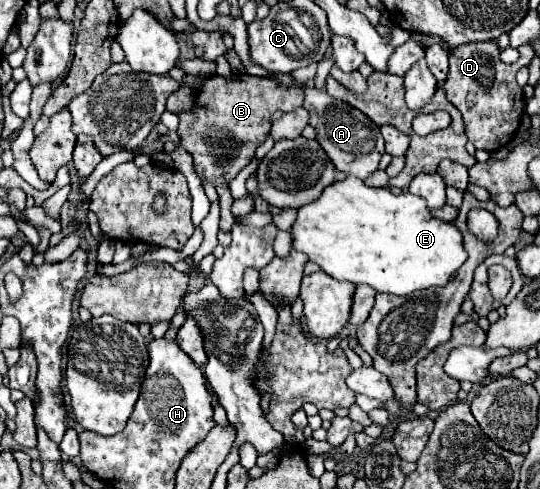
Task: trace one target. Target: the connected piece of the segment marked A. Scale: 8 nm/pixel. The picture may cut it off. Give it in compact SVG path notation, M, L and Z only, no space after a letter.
M301 85L301 87L305 89L305 103L303 103L303 107L311 113L309 125L315 127L315 131L317 131L317 141L319 141L319 145L325 149L325 153L329 155L329 159L333 161L333 165L337 167L337 171L345 171L345 173L355 175L355 177L359 177L359 179L367 179L367 177L377 169L377 165L379 165L379 161L381 161L381 155L385 153L385 141L383 141L383 137L381 137L379 125L375 125L375 123L373 123L365 113L361 113L359 109L355 109L355 107L351 107L351 105L347 105L347 103L341 103L341 101L329 97L323 89L317 91L317 89L313 89L313 87L305 87L305 85Z

